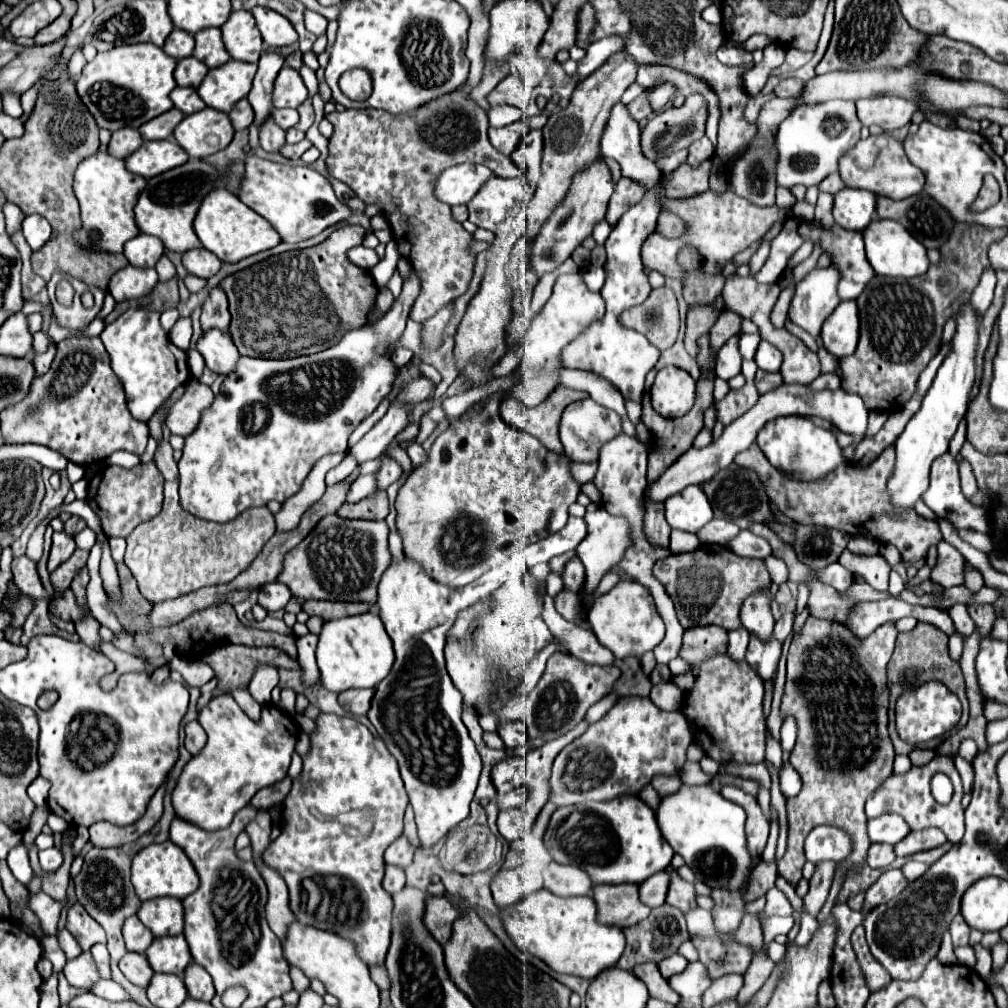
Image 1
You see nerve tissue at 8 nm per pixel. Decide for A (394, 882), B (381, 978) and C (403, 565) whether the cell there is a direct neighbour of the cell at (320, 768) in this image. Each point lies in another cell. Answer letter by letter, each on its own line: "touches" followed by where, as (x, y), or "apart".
A: touches (382, 883)
B: touches (377, 963)
C: touches (398, 767)

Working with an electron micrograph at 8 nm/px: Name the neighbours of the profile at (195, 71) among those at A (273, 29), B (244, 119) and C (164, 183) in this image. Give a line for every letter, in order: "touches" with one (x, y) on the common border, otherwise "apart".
A: apart
B: apart
C: apart

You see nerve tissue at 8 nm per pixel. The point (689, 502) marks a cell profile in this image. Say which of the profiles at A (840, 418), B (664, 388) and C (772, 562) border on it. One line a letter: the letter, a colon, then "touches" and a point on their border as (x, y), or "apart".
A: touches (681, 490)
B: apart
C: apart

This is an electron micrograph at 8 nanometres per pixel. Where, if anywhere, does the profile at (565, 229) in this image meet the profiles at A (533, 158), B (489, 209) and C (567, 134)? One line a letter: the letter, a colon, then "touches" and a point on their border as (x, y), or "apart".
A: apart
B: apart
C: touches (565, 196)

